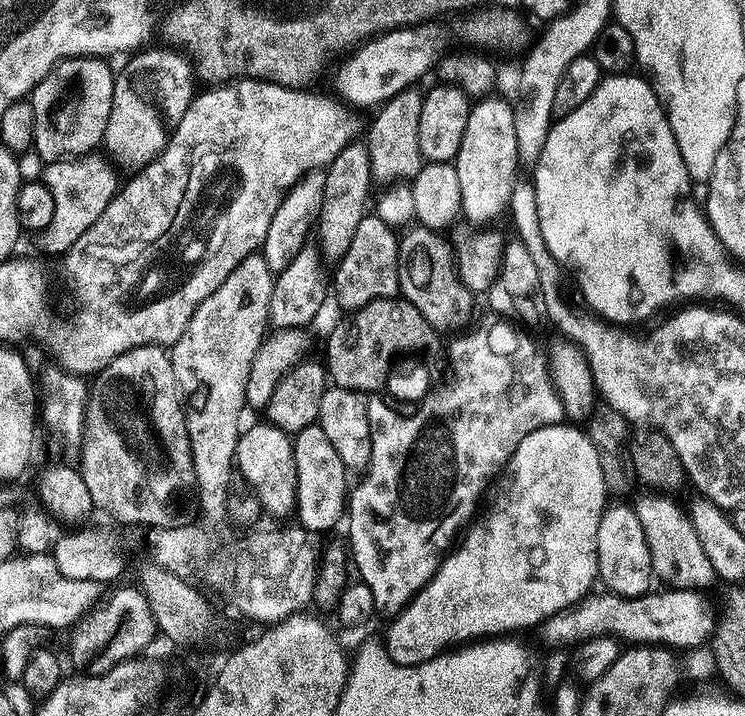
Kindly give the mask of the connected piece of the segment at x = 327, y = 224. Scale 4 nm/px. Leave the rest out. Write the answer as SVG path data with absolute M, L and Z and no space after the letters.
M353 140L327 165L325 172L326 187L316 219L316 227L318 226L320 234L318 247L325 259L339 260L349 249L350 241L358 230L358 223L367 215L372 198L370 186L374 184L374 177L367 143Z

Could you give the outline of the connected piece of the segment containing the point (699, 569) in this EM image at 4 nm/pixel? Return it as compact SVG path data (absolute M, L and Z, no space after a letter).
M648 490L645 496L634 500L634 507L642 531L645 534L646 546L649 547L650 562L657 581L665 580L668 586L704 586L714 580L714 573L706 553L698 542L689 513L679 508L668 494Z

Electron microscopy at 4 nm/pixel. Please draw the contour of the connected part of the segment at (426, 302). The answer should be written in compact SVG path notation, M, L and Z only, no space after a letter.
M421 224L411 225L403 232L397 241L399 295L419 310L432 327L438 330L444 326L463 327L472 312L474 294L462 285L456 275L451 247L444 238L438 238L433 229Z

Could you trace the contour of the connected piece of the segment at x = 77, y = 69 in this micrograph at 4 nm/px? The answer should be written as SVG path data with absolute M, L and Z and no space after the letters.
M71 56L69 60L60 60L38 82L30 93L32 109L34 110L34 134L32 142L34 152L41 156L41 161L51 162L65 158L80 158L91 153L95 144L104 139L106 122L110 118L110 106L114 98L114 82L116 76L107 59L94 56Z

